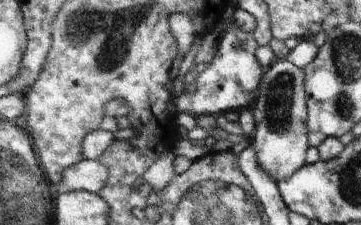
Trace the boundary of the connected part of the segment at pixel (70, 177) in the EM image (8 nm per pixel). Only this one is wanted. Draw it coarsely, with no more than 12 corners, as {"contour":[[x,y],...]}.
{"contour":[[84,160],[64,175],[57,192],[102,194],[111,169],[101,160]]}

